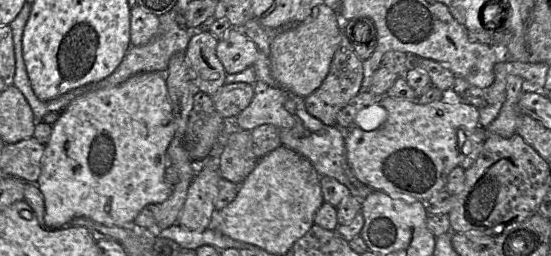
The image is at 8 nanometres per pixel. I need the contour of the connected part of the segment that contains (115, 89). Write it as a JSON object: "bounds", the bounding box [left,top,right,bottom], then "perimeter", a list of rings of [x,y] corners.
{"bounds":[36,72,177,229],"perimeter":[[[142,72],[130,77],[125,82],[105,89],[92,89],[74,99],[62,112],[59,119],[52,125],[52,133],[45,145],[42,157],[41,173],[36,183],[42,193],[45,212],[43,224],[48,229],[59,229],[66,226],[76,217],[87,217],[97,223],[107,226],[131,226],[139,212],[148,204],[161,204],[167,200],[173,191],[173,186],[165,181],[166,151],[177,131],[164,72]]]}

